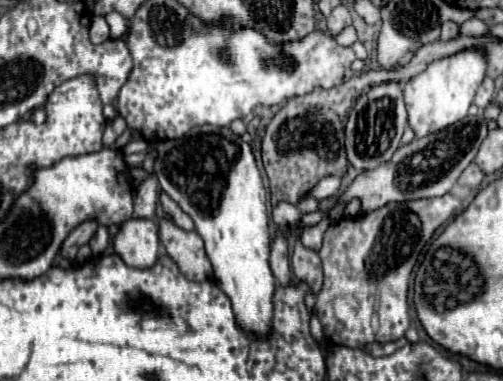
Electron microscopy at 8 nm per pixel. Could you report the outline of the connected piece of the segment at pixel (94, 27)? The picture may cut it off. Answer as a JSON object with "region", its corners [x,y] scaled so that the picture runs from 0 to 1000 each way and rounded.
{"region":[[[187,45],[183,66],[179,66],[179,108],[195,118],[195,113],[207,113],[215,102],[223,102],[215,60],[207,55],[207,45]]]}

